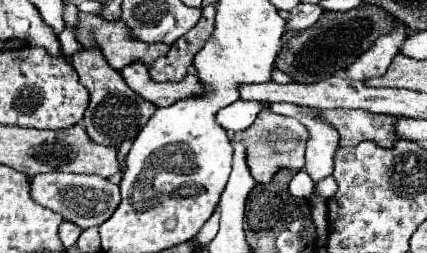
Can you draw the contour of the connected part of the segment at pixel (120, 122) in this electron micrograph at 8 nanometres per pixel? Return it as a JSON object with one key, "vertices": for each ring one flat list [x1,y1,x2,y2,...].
{"vertices":[[94,47,94,49,80,49,74,57,72,57,72,65,78,71,80,83,88,89,90,93,90,105,84,113,84,127,86,133,90,135,92,141,108,145,108,147,118,147,122,141,134,139,140,129,146,125,146,121,154,115,156,105,144,101,140,95,136,95,126,81,122,79,122,75,118,71,114,71,102,57,102,53]]}

